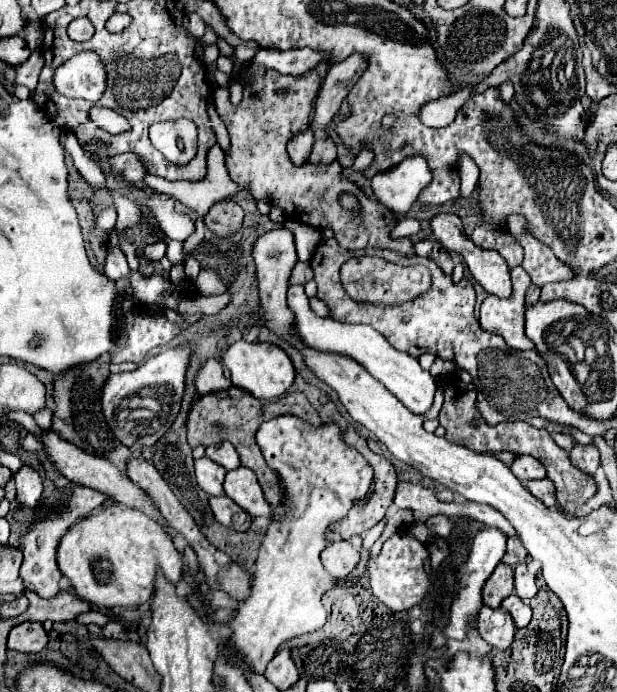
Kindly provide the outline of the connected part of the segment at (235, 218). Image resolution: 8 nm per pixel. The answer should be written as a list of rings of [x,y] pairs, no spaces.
[[[231,198],[216,201],[210,211],[204,215],[204,225],[220,235],[230,237],[240,229],[244,218],[242,208]]]

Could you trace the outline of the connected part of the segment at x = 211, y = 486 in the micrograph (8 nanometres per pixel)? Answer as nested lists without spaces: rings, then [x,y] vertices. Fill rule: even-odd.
[[[202,457],[194,463],[196,467],[196,481],[208,495],[224,495],[222,483],[226,469],[222,469],[218,463],[210,461],[208,457]]]

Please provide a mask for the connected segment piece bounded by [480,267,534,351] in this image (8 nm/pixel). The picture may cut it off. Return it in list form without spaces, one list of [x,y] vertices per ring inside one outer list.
[[[522,267],[510,271],[512,279],[512,297],[500,299],[490,295],[480,307],[480,325],[488,333],[504,337],[512,349],[534,349],[534,343],[524,333],[524,293],[530,285],[530,277]]]

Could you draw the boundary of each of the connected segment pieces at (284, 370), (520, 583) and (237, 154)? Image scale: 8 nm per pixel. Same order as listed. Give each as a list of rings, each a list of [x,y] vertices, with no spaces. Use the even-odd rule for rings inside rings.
[[[234,343],[222,357],[222,363],[232,373],[232,383],[256,399],[276,399],[284,395],[294,383],[294,365],[290,357],[270,343]]]
[[[518,563],[514,567],[514,585],[516,585],[516,595],[520,599],[532,599],[538,591],[536,587],[536,577],[528,573],[524,563]]]
[[[252,63],[240,79],[244,97],[238,105],[230,103],[228,87],[214,91],[214,105],[230,133],[230,149],[226,153],[226,169],[232,181],[248,185],[254,199],[278,205],[290,219],[302,221],[312,227],[340,229],[342,223],[348,227],[394,227],[394,213],[378,201],[368,199],[354,183],[340,179],[340,163],[332,165],[294,165],[286,153],[286,145],[296,131],[304,131],[310,123],[312,101],[320,89],[320,77],[316,69],[304,75],[280,75],[264,65]],[[284,89],[284,95],[278,91]],[[350,193],[358,199],[360,215],[340,205],[340,195]]]

